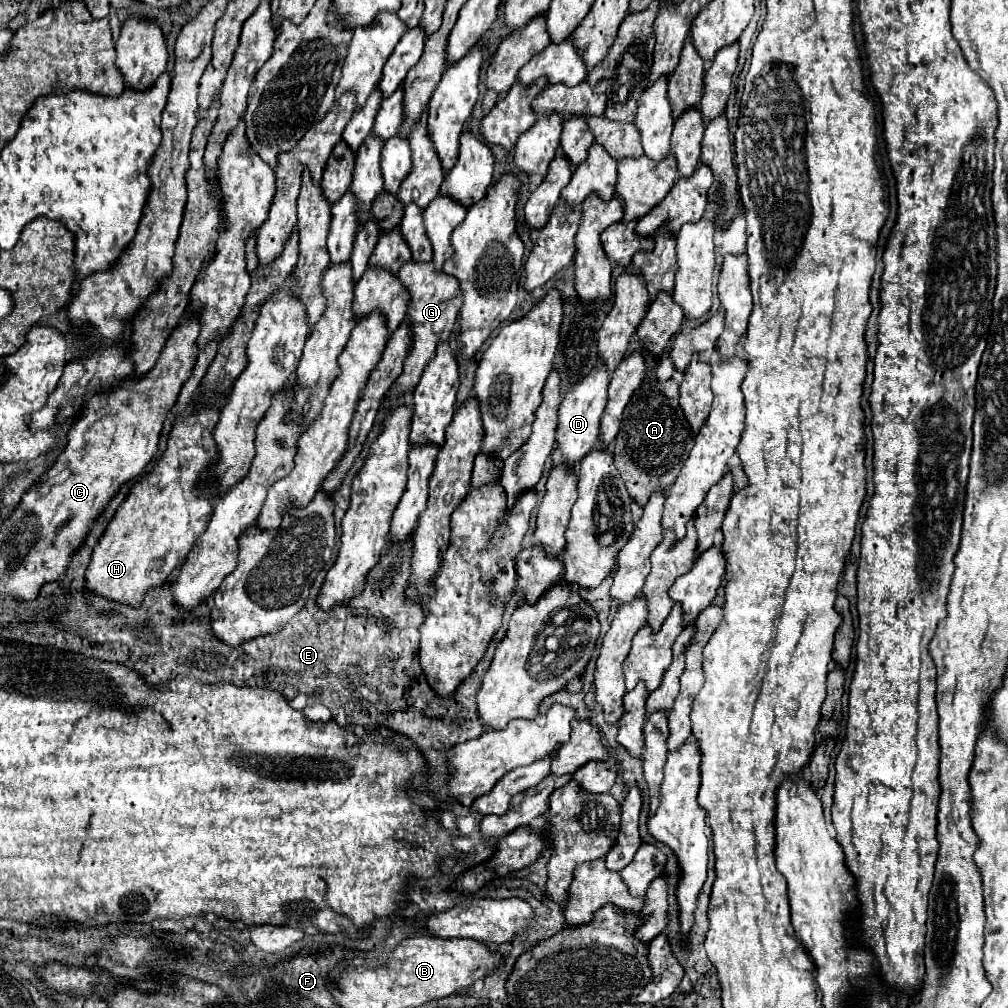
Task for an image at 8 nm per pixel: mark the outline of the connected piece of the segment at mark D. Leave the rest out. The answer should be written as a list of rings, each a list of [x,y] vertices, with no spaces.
[[[598,363],[596,369],[584,377],[578,385],[574,385],[558,411],[558,429],[556,429],[556,445],[562,451],[562,459],[566,467],[574,467],[584,455],[588,455],[598,445],[600,435],[600,417],[608,403],[608,369]]]

